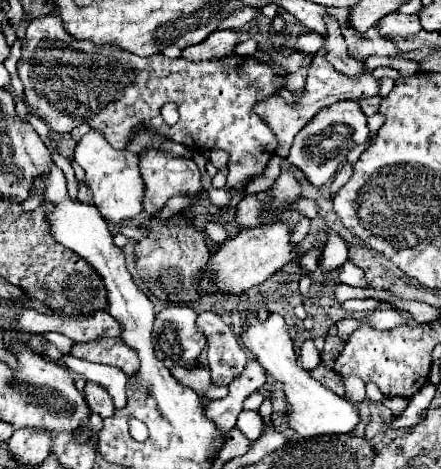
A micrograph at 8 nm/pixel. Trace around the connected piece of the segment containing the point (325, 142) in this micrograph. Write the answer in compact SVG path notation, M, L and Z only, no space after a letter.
M339 101L331 107L325 107L323 111L319 111L301 131L299 135L295 135L293 145L289 149L289 155L285 157L293 167L301 169L305 179L313 185L313 187L321 187L323 183L327 183L337 169L347 163L347 153L359 145L365 143L369 137L369 129L367 129L367 117L365 113L359 109L357 101Z

